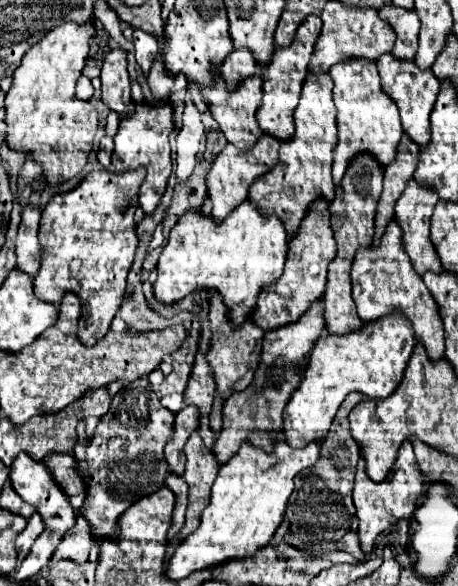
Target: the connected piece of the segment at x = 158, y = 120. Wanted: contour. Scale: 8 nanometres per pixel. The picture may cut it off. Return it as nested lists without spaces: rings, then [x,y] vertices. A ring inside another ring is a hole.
[[[136,105],[134,115],[120,121],[120,129],[114,137],[114,153],[112,153],[112,169],[114,171],[128,171],[136,167],[146,167],[146,179],[138,191],[138,207],[144,215],[152,215],[158,207],[168,177],[172,173],[172,159],[170,159],[170,141],[168,135],[174,131],[172,121],[172,107],[170,105]]]

